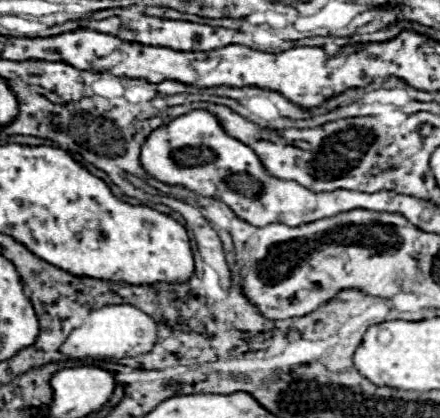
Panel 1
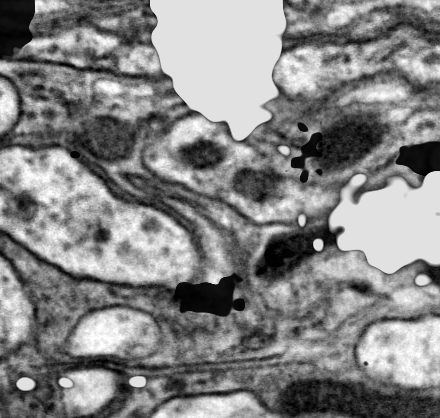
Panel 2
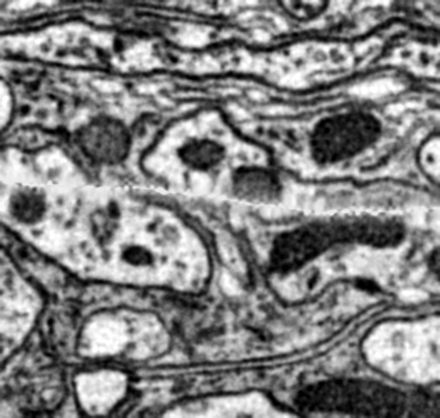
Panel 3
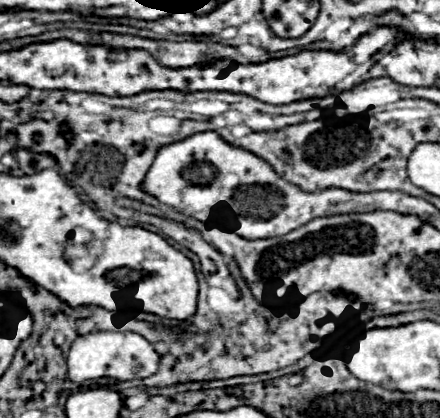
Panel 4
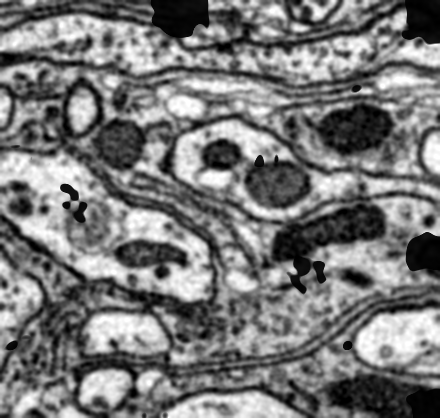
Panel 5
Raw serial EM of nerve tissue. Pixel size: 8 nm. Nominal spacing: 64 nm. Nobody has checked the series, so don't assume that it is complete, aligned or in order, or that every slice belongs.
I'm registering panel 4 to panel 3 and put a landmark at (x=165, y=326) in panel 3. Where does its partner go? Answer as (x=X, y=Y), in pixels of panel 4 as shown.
(x=149, y=346)

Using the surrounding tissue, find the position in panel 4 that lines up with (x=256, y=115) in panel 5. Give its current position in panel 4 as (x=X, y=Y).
(x=239, y=132)

